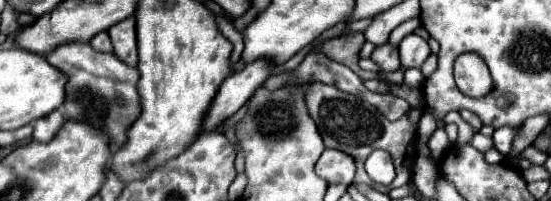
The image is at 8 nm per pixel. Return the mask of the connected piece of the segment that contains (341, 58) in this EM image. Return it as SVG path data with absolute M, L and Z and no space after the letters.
M361 33L357 35L347 35L347 37L335 37L323 43L323 51L333 59L349 69L353 69L361 79L381 79L379 73L369 73L359 67L359 51L365 43L365 37Z

